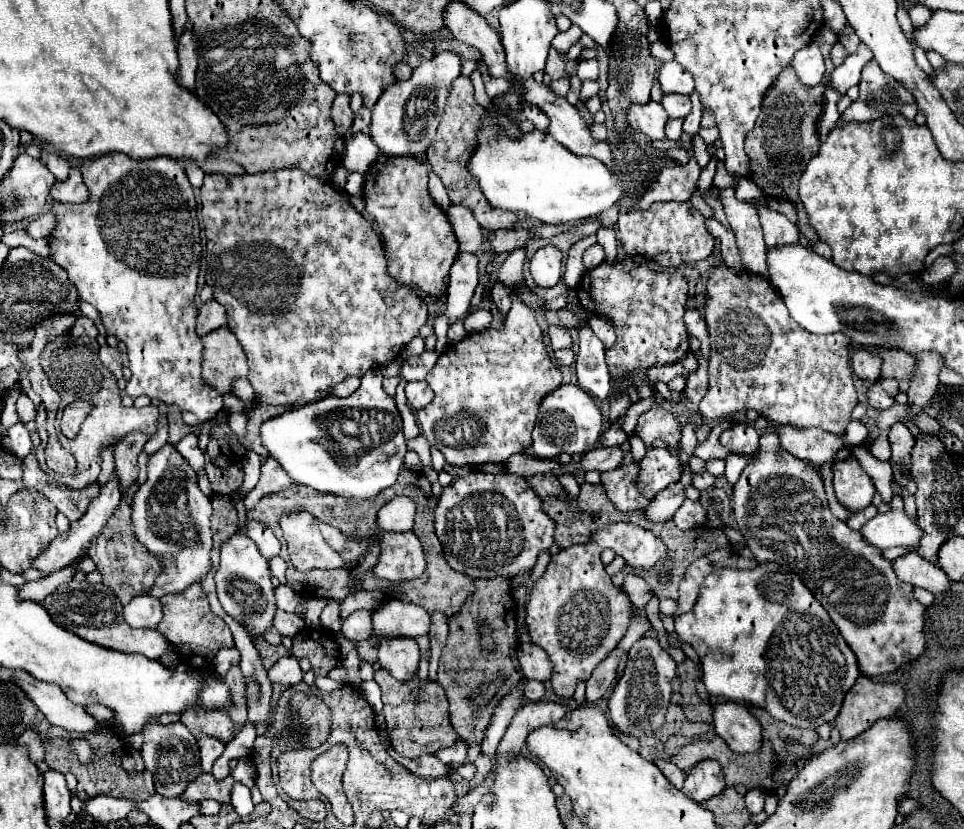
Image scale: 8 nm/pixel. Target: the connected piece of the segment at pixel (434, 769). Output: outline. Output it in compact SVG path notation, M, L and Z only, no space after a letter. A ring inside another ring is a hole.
M390 747L390 757L394 757L400 765L404 765L410 773L416 773L416 777L424 777L424 779L440 779L440 777L448 777L452 771L446 763L438 761L434 755L422 755L418 759L406 759L400 757L400 753L396 753Z

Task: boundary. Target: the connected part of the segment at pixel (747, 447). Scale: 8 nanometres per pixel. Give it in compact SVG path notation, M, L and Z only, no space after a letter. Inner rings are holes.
M738 423L732 429L725 430L721 437L720 443L736 451L740 455L754 455L758 451L758 429L750 423ZM726 440L726 441L725 441Z

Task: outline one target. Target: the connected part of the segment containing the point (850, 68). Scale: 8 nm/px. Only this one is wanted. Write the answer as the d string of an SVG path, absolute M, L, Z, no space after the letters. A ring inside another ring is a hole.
M860 43L858 51L852 53L840 67L836 67L830 75L830 87L834 87L834 91L838 91L840 95L844 95L852 85L858 85L860 81L860 71L862 67L872 61L874 55L870 53L870 49L866 49L866 45Z

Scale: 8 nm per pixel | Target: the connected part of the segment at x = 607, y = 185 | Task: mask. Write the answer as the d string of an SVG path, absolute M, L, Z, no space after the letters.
M488 113L478 139L480 145L470 157L470 173L478 179L488 203L492 207L528 213L546 225L578 223L588 217L598 217L620 199L634 199L644 193L660 169L652 157L642 155L634 165L630 161L618 161L610 171L600 159L578 157L540 129L522 133L518 141L510 141L504 127L496 121L496 113Z

